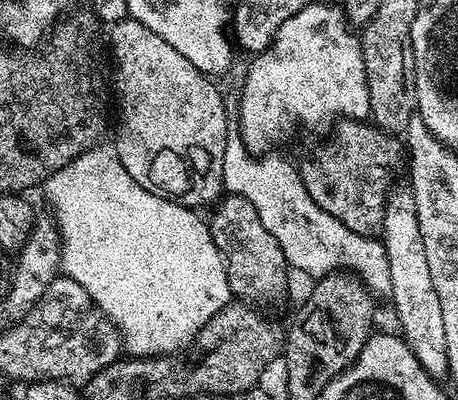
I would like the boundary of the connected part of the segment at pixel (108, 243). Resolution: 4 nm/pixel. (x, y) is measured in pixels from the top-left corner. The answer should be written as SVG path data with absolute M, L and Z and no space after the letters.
M101 143L78 155L78 159L48 176L42 182L43 189L60 233L63 276L84 288L92 302L116 324L125 354L133 357L179 354L176 352L187 350L198 331L233 300L222 255L214 247L208 221L200 218L195 209L138 187L126 167L122 167L115 144Z

